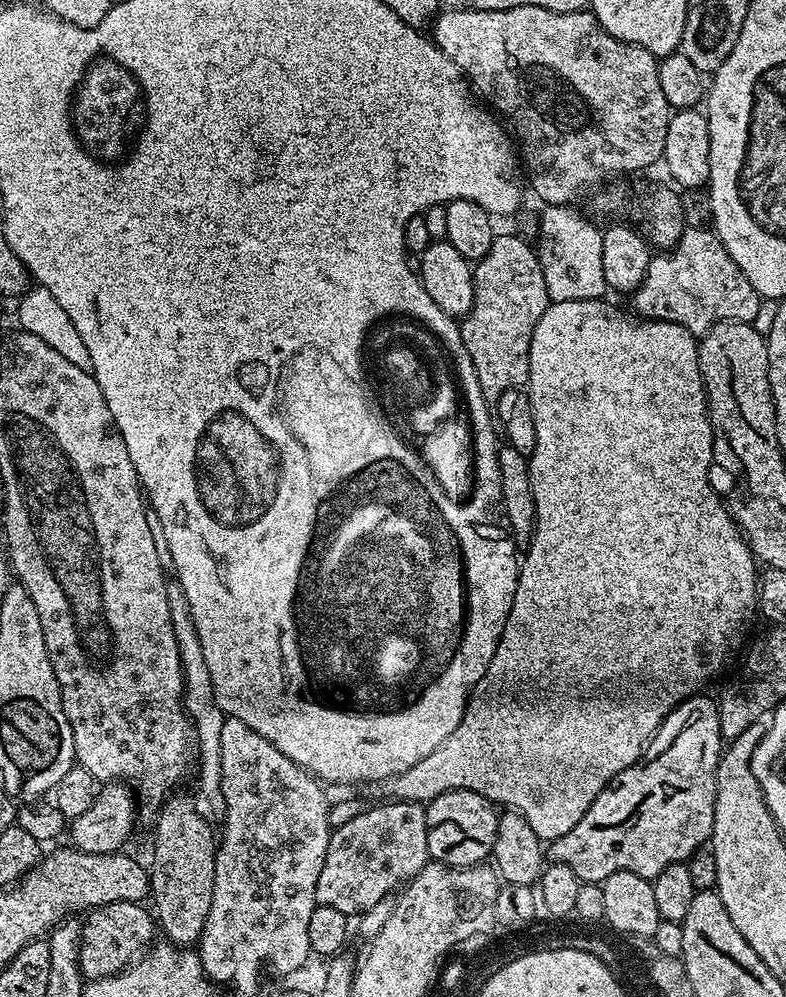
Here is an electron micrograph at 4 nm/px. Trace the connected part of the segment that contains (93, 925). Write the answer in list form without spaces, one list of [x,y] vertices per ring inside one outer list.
[[[110,902],[100,904],[85,915],[88,917],[83,917],[80,971],[84,973],[85,981],[101,980],[118,974],[141,955],[142,949],[149,943],[147,940],[152,928],[154,932],[153,913],[149,909],[147,912],[144,907],[140,902]]]

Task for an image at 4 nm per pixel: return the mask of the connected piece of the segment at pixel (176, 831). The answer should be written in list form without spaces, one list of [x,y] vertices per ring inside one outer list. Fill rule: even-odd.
[[[186,796],[167,797],[161,805],[154,826],[152,864],[148,866],[150,877],[150,900],[156,903],[154,916],[158,928],[164,931],[163,939],[177,946],[192,946],[199,941],[210,914],[210,902],[214,898],[214,866],[218,842],[213,825],[196,810],[195,804]]]

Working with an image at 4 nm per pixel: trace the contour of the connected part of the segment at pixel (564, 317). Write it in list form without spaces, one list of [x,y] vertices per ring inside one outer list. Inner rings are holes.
[[[603,299],[552,302],[542,318],[538,318],[538,326],[534,326],[526,393],[532,407],[536,437],[534,450],[528,457],[536,523],[527,541],[528,553],[525,556],[523,553],[518,564],[510,618],[506,618],[498,650],[494,650],[486,674],[482,674],[472,689],[454,734],[450,734],[438,750],[426,754],[422,762],[392,777],[386,784],[392,795],[389,797],[396,802],[427,802],[455,788],[474,790],[497,806],[522,814],[522,818],[530,822],[530,830],[534,830],[542,842],[570,834],[570,830],[582,822],[582,814],[590,810],[594,798],[598,798],[622,770],[641,763],[640,751],[647,746],[648,739],[661,731],[673,708],[687,696],[697,695],[703,689],[700,687],[723,666],[744,623],[758,608],[758,561],[748,549],[748,541],[732,520],[728,507],[712,489],[708,477],[712,469],[712,427],[708,417],[708,395],[704,393],[704,379],[700,373],[697,337],[681,324],[645,320],[636,314],[627,316],[622,309],[604,303]]]

